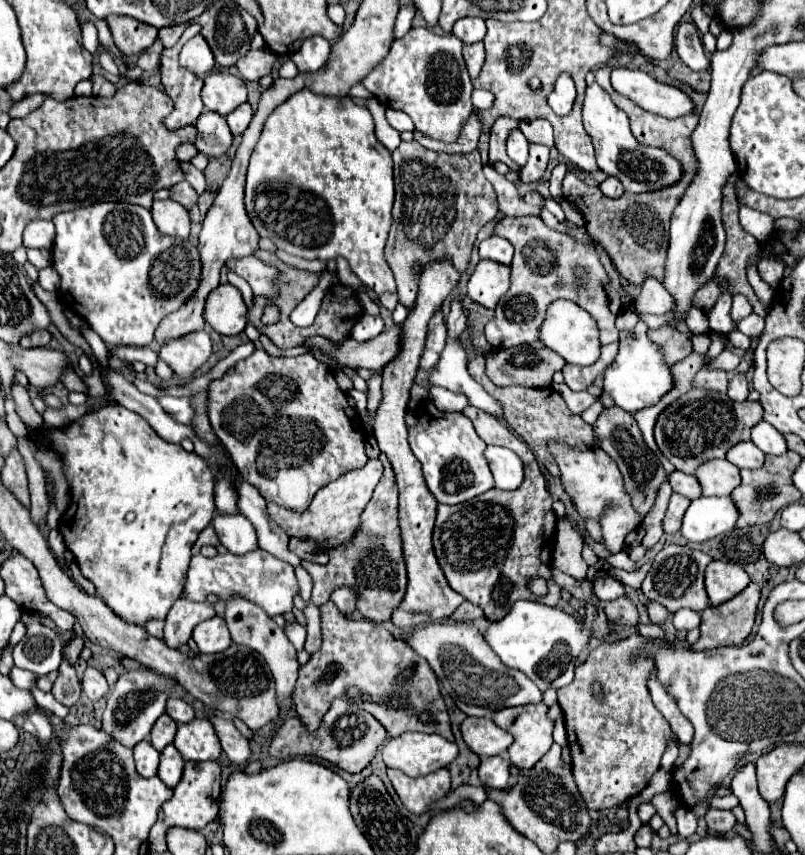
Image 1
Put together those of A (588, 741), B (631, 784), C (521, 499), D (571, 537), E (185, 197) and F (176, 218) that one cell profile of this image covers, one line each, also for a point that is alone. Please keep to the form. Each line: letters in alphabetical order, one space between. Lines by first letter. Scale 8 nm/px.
A B
C
D
E
F

